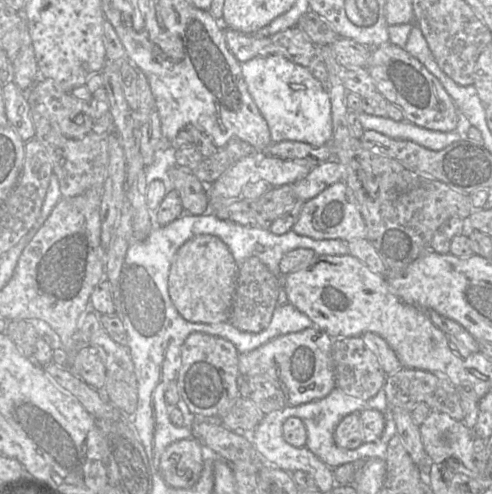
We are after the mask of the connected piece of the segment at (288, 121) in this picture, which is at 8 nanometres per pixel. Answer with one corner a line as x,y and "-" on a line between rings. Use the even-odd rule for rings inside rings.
269,55
241,63
241,71
249,94
268,124
272,143
290,140
321,147
331,141
330,96
307,67
281,55

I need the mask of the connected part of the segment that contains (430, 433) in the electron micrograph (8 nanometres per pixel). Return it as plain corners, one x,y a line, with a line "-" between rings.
431,410
419,428
424,449
433,463
456,459
469,470
475,469
473,431
462,421

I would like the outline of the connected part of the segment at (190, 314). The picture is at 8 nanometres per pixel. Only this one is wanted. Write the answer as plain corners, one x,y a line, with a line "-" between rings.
200,234
179,247
171,263
168,293
179,314
193,323
228,322
238,278
238,266
228,246
217,236

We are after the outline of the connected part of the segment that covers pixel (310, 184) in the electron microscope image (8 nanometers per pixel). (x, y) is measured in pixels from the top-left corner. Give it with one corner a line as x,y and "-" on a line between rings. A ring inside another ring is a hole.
326,161
315,167
302,179
293,184
297,200
308,201
330,185
345,182
345,166
338,161

